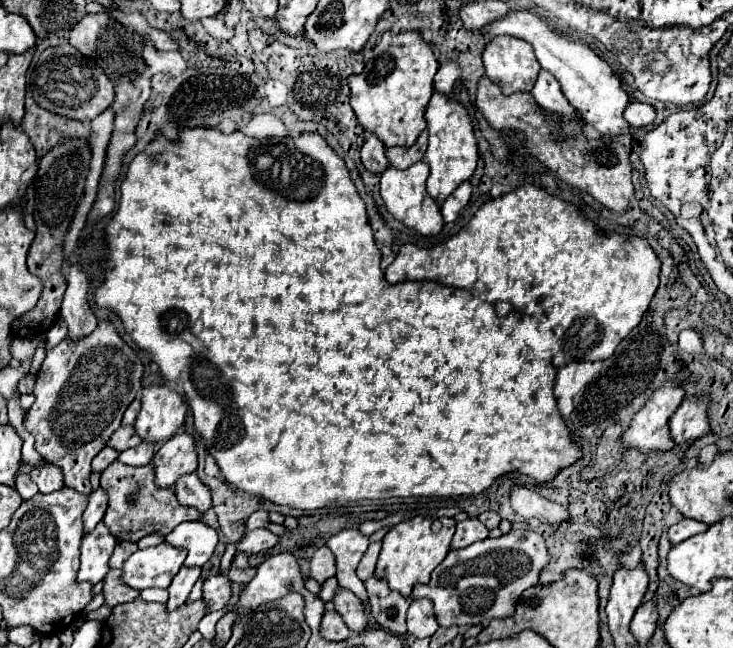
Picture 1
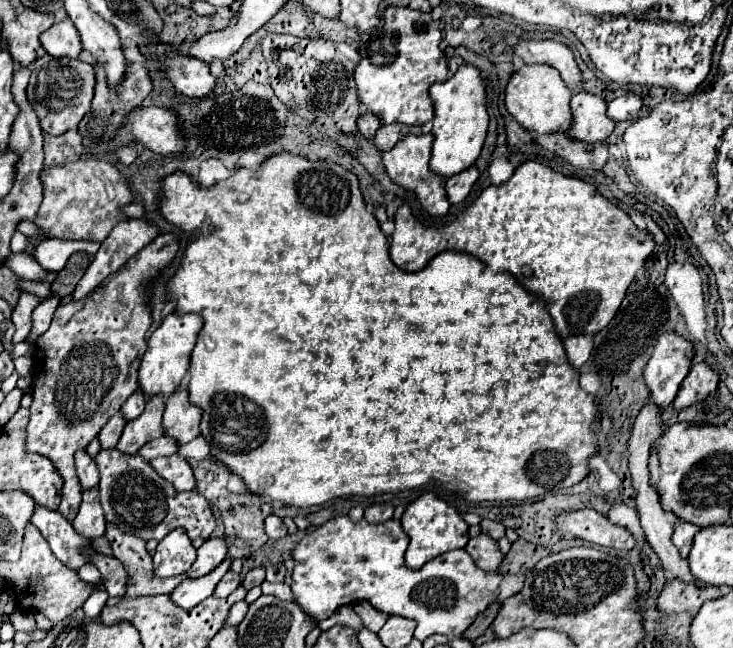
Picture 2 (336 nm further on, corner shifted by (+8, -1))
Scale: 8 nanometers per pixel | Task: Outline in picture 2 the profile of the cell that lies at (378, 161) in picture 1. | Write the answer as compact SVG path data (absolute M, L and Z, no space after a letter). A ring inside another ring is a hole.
M366 112L358 118L358 130L364 138L374 138L376 130L382 126L382 122L372 114L372 112Z

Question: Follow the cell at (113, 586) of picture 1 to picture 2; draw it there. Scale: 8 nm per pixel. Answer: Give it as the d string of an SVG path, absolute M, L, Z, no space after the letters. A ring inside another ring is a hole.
M108 524L106 528L106 538L110 540L114 558L118 558L124 564L124 570L128 574L124 594L126 598L170 594L186 578L186 574L174 578L156 578L152 572L152 556L148 554L146 542L142 538L128 536L112 524Z

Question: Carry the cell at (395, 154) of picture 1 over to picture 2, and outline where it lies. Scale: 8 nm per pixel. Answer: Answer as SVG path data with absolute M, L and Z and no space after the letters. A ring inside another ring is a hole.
M388 124L380 126L380 130L374 136L374 144L380 152L392 150L398 140L402 140L406 134L422 134L420 126L406 126L406 124Z

